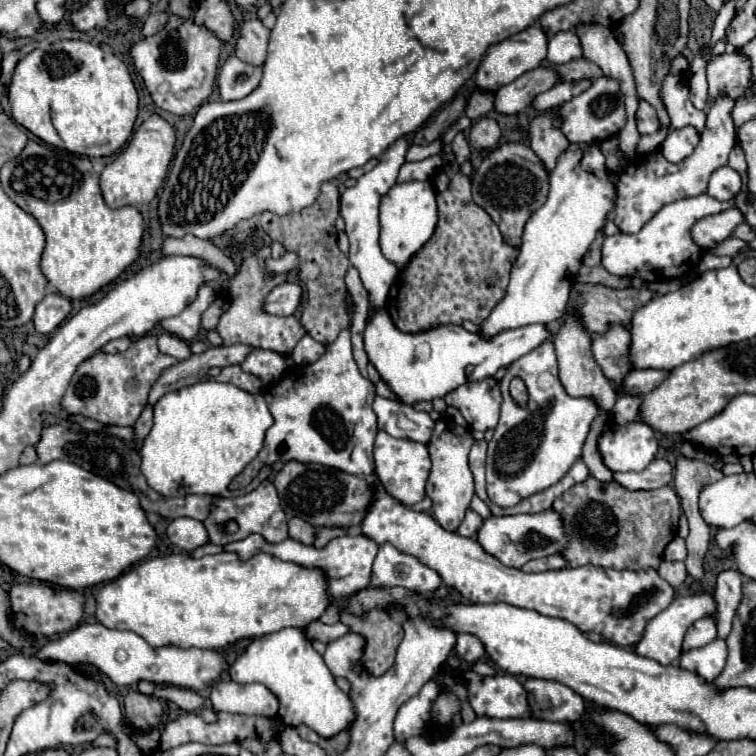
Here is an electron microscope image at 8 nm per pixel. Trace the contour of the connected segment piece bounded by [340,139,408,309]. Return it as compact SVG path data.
M398 139L382 157L380 163L366 175L362 175L358 179L358 183L350 189L346 189L340 197L340 215L346 221L346 235L350 239L350 251L348 251L348 259L350 263L358 269L360 279L364 289L368 291L370 297L370 307L378 309L386 303L386 293L390 291L390 285L394 283L396 275L398 275L398 267L392 261L386 261L386 257L380 251L378 245L378 233L380 233L380 223L378 223L378 205L382 195L396 183L398 171L404 163L408 151L408 143L404 139Z

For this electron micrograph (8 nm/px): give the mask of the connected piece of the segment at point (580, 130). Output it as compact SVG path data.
M598 77L590 89L572 97L558 111L562 117L562 131L572 143L602 143L618 133L622 125L626 125L626 107L618 81L610 77Z

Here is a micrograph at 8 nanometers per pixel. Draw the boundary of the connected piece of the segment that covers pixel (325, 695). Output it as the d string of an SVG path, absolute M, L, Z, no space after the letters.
M286 627L278 633L254 639L230 667L230 677L236 683L256 681L266 685L278 697L278 703L282 705L280 717L286 725L296 727L304 723L324 739L348 731L356 719L352 699L334 683L324 659L314 651L312 643L300 629Z

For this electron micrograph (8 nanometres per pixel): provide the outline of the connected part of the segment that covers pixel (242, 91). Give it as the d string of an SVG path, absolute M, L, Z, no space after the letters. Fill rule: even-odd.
M230 55L218 71L218 91L222 101L242 99L250 95L262 79L262 67L250 65Z

